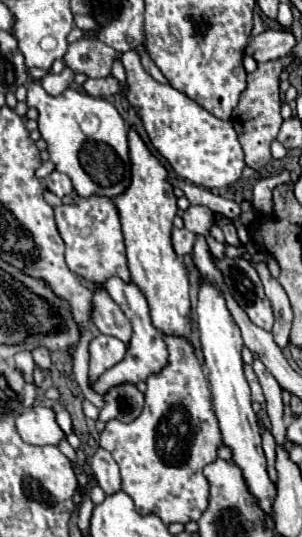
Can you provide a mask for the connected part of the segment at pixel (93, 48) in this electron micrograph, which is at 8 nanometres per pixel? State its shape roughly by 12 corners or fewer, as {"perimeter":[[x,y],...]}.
{"perimeter":[[96,39],[70,43],[64,63],[92,79],[108,77],[122,55]]}

